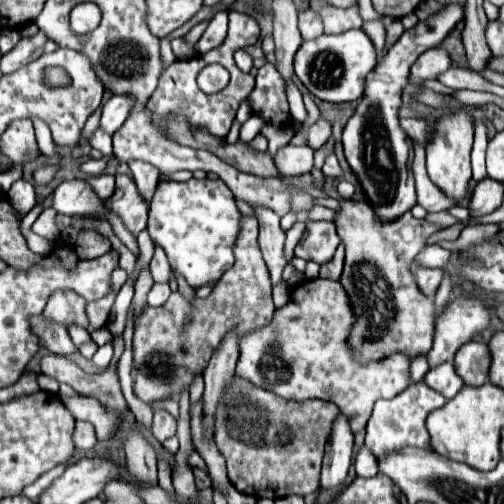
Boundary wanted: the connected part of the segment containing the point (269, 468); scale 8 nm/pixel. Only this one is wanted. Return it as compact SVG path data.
M233 375L215 415L215 443L227 459L229 479L239 491L255 497L313 493L319 487L323 449L337 413L337 405L329 401L287 401Z

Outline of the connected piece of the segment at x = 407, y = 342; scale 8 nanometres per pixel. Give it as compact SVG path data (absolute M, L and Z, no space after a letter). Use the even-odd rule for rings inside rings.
M341 201L335 225L345 243L345 269L339 281L357 315L349 337L355 357L359 361L379 361L395 351L409 357L427 353L433 341L435 305L433 297L425 297L417 289L413 259L425 247L427 235L439 229L415 219L411 211L397 217L397 221L381 221L367 201ZM363 339L371 341L371 347L363 347Z

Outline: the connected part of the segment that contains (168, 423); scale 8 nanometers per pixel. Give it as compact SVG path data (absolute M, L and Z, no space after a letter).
M157 409L153 415L153 435L159 443L175 435L175 417L163 409Z

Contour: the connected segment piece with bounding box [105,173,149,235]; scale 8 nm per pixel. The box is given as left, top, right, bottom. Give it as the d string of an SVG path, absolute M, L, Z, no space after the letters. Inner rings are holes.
M117 173L117 189L115 189L113 197L105 203L105 207L109 211L115 211L117 215L121 215L125 227L135 235L147 227L149 203L139 193L135 181L129 175Z

